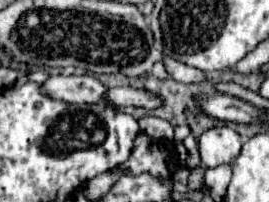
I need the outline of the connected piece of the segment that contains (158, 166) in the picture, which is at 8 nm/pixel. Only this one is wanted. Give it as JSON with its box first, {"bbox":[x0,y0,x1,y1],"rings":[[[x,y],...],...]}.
{"bbox":[121,134,171,178],"rings":[[[139,134],[135,140],[135,150],[129,160],[121,164],[127,174],[149,172],[153,176],[165,178],[171,174],[171,152],[165,144],[151,140],[147,134]]]}

